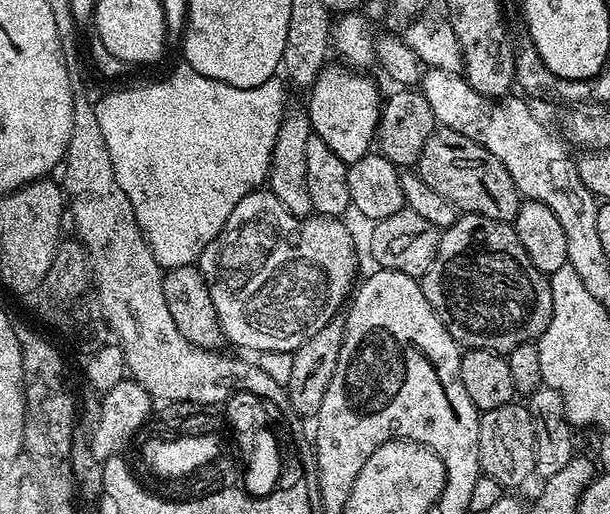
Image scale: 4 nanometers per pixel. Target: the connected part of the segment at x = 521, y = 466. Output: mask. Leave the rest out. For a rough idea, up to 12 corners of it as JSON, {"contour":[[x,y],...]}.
{"contour":[[512,401],[479,417],[479,470],[505,489],[535,472],[534,419]]}

